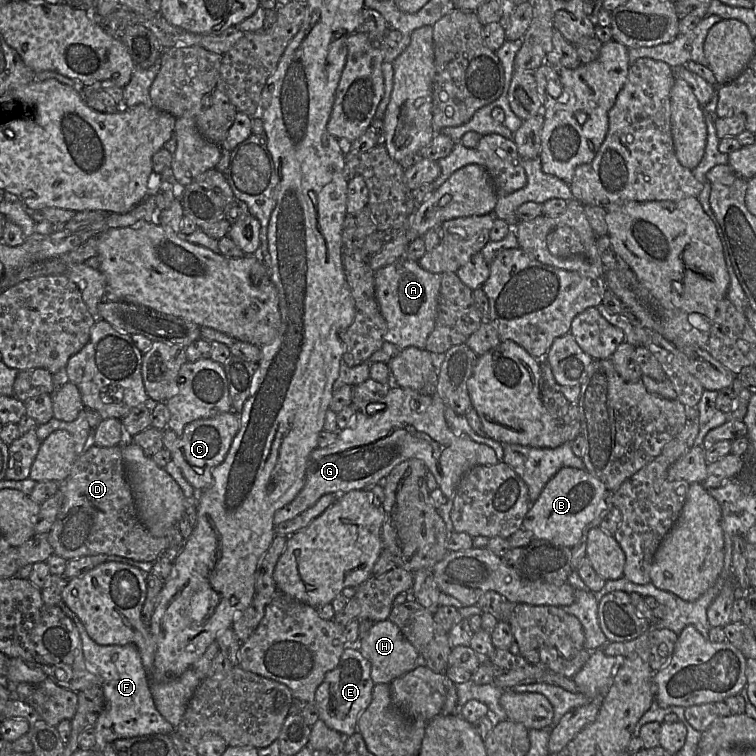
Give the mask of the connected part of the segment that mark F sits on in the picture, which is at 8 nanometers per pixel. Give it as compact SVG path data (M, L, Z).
M61 600L57 605L77 628L84 659L98 676L104 694L104 708L95 722L93 750L103 751L106 745L117 739L127 739L150 734L170 735L175 729L157 710L150 691L150 677L141 655L134 644L99 645L88 635L79 618Z

